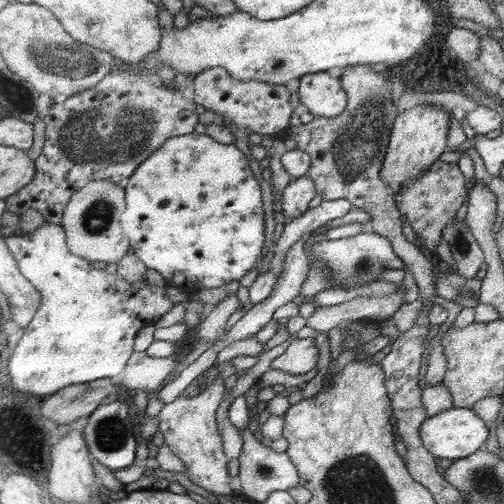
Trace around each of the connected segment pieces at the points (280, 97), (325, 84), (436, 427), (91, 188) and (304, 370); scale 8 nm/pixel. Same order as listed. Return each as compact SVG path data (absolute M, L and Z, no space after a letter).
M221 67L211 68L198 74L194 80L194 101L200 109L209 109L225 117L225 124L234 125L239 131L261 134L264 137L272 136L291 128L291 114L294 108L291 106L291 90L281 85L271 85L265 82L251 80L242 82L230 76L230 73Z
M327 72L307 74L300 79L299 102L315 118L337 118L348 106L348 95L342 80L333 78Z
M451 408L429 417L421 426L423 444L438 458L457 459L470 457L483 448L489 440L489 426L475 412L475 409Z
M93 181L83 189L75 192L70 205L63 215L63 226L66 230L67 242L73 254L86 258L91 262L114 262L119 264L127 253L131 252L130 238L124 233L121 214L125 212L126 189L114 182Z
M315 338L293 339L285 353L270 363L273 370L283 370L293 376L309 374L319 362Z

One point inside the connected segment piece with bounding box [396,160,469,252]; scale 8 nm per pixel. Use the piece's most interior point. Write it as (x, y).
(429, 203)

